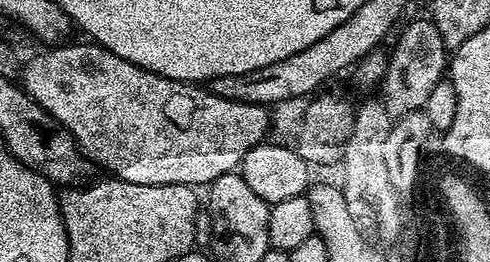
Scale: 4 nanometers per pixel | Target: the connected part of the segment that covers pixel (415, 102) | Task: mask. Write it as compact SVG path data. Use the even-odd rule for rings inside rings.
M423 17L409 22L407 26L404 24L398 30L399 38L398 33L394 38L395 46L389 49L387 70L381 82L381 100L392 119L404 117L418 109L422 110L433 92L433 87L437 87L437 83L444 80L449 69L447 45L442 41L441 33L433 21Z

